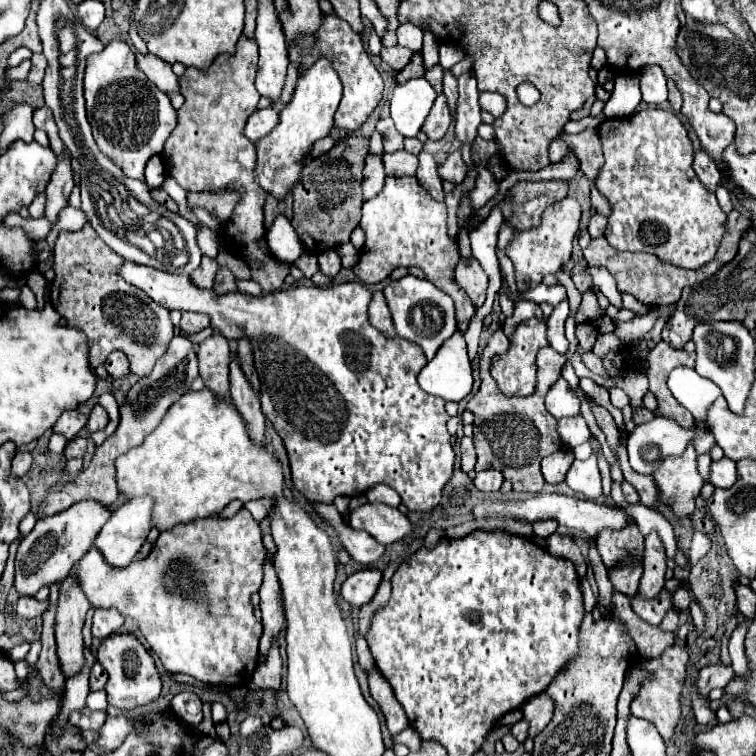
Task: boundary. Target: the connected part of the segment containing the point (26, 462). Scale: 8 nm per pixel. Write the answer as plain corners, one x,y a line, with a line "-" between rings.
17,452
13,458
13,474
23,476
31,466
31,454
29,452

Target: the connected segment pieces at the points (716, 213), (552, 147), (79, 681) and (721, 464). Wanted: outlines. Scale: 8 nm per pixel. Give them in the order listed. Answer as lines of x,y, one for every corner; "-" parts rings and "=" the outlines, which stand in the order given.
643,108
625,118
607,118
597,128
605,154
605,164
595,178
597,190
609,198
613,214
605,238
619,252
649,252
661,262
681,268
701,268
711,262
725,226
725,212
719,208
715,194
709,194
693,170
693,146
681,120
667,110
=
559,136
557,138
553,138
551,140
551,144
549,144
549,158
551,158
551,162
559,162
565,154
567,154
567,144
563,144
561,140
559,140
=
89,648
85,650
85,656
87,656
87,666
83,668
83,672
67,680
67,694
65,694
65,700
63,700
61,726
67,724
67,718
69,718
71,710
85,706
85,698
89,694
89,670
91,670
91,666
95,662
93,656
91,656
91,652
89,652
=
721,458
719,462
711,462
711,470
709,470
709,478
707,482
717,486
717,488
731,488
737,480
737,468
733,460

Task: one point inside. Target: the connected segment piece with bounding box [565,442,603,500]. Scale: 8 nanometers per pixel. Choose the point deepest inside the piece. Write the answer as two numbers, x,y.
583,477

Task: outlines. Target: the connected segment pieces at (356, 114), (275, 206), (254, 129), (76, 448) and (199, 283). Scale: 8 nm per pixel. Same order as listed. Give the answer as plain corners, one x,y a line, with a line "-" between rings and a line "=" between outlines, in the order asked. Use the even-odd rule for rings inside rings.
323,14
323,24
321,24
319,32
307,36
307,40
303,40
303,44
297,44
297,46
289,44
289,60
293,64
297,64
299,74
303,74
319,58
327,58
333,64
333,68
339,74
339,80
343,84
343,98
335,112
335,128
345,128
345,130
353,132
367,120
367,116
379,104
381,94
383,94
383,80
381,80
377,68
373,66
369,54
365,52
361,38
351,30
351,26
345,20
339,20
339,16
335,16
335,14
=
269,194
269,196
267,196
267,202
265,202
265,226
269,228
279,214
291,218
291,202
293,202
291,196
287,196
285,200
275,200
275,198
=
263,108
263,110
255,110
249,120
247,120
247,126
245,126
245,136
251,140
251,142
257,142
261,140
263,136
267,136
275,124
279,122
279,112
275,108
=
73,438
71,442
67,442
63,454
65,454
65,458
83,456
83,454
85,454
85,448
87,448
87,440
85,440
85,438
=
203,256
203,262
197,270
193,270
189,274
191,282
197,286
197,288
211,288
213,286
213,280
215,280
215,272
217,272
217,262
213,258
207,258

